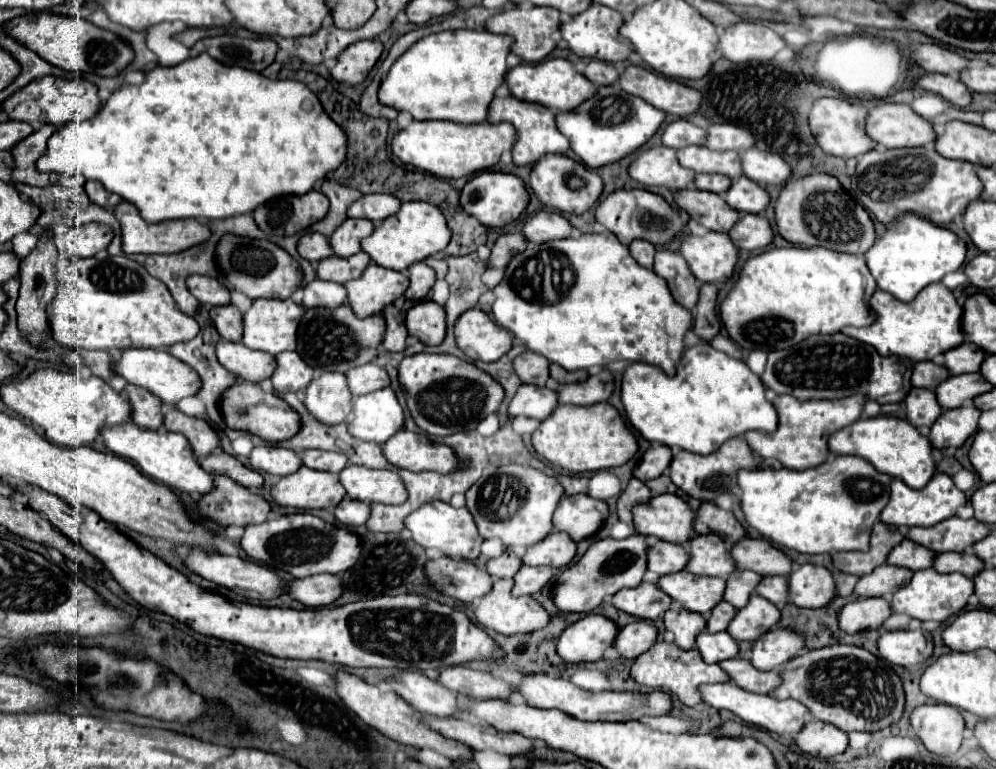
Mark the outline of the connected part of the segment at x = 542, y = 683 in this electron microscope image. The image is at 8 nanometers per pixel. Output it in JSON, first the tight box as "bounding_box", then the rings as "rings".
{"bounding_box":[516,675,672,721],"rings":[[[526,675],[524,681],[516,687],[518,693],[534,707],[540,709],[560,709],[566,715],[572,715],[580,721],[630,721],[640,717],[660,717],[672,711],[672,697],[670,693],[656,691],[654,693],[616,693],[616,691],[602,691],[592,693],[576,687],[568,679],[556,679],[550,675]]]}

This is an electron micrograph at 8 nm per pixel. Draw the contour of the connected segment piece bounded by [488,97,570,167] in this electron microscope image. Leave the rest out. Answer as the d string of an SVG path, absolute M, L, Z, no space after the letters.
M516 97L494 99L492 105L490 105L488 121L490 121L490 123L508 121L508 123L512 123L512 125L516 127L518 139L516 139L516 145L514 145L514 149L512 149L512 157L514 157L514 163L516 163L518 167L536 163L540 157L544 157L544 155L548 155L548 153L562 155L562 153L566 153L566 151L570 149L568 139L566 139L562 133L558 133L558 129L556 129L556 113L548 111L544 105L520 101L520 99L516 99Z

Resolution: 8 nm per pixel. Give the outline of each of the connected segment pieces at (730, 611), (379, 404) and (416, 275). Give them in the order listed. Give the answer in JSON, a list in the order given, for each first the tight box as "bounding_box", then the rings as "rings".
[{"bounding_box":[706,601,736,633],"rings":[[[726,601],[718,603],[718,605],[712,609],[710,617],[708,617],[708,627],[706,627],[706,631],[710,631],[710,633],[726,631],[726,629],[728,629],[728,621],[732,621],[734,615],[736,615],[736,609],[734,609],[732,605],[728,605]]]},{"bounding_box":[348,387,404,445],"rings":[[[390,387],[356,397],[348,417],[348,431],[360,441],[384,445],[404,427],[404,411]]]},{"bounding_box":[406,263,436,301],"rings":[[[414,263],[408,269],[408,277],[410,277],[410,287],[406,291],[406,299],[410,299],[410,301],[426,299],[428,291],[436,283],[436,273],[426,263]]]}]

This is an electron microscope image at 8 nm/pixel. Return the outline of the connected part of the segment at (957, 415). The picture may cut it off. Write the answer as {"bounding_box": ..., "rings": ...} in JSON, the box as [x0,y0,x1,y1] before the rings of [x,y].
{"bounding_box":[930,405,980,449],"rings":[[[974,405],[944,411],[930,429],[930,443],[936,449],[962,447],[964,441],[978,429],[980,411]]]}

